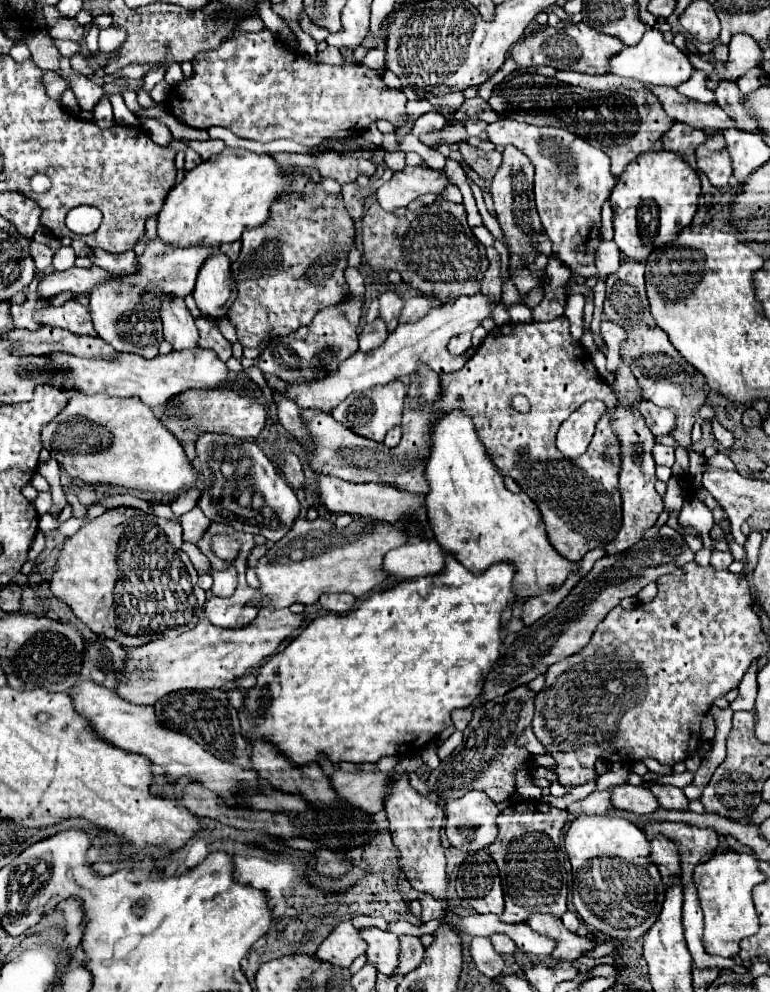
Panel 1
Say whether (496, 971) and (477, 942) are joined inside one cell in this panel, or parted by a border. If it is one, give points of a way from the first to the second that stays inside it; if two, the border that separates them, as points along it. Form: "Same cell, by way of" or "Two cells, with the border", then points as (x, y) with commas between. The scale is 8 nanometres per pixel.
Same cell, by way of (491, 957)

